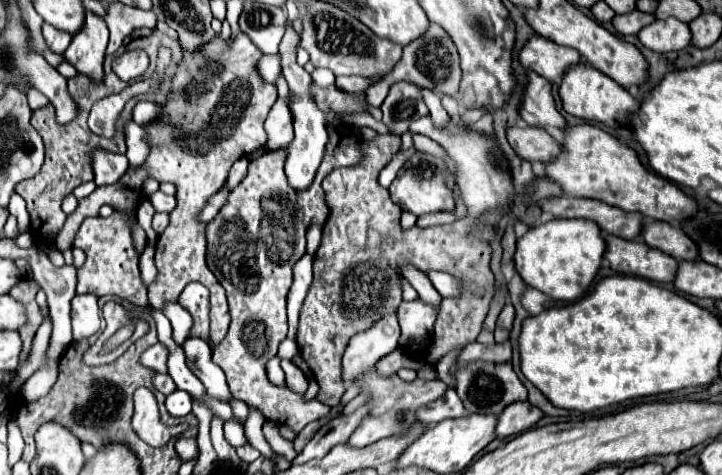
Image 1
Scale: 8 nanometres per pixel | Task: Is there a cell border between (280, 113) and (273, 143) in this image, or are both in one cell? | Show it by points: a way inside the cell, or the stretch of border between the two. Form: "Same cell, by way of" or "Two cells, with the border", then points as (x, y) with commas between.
Same cell, by way of (277, 128)

